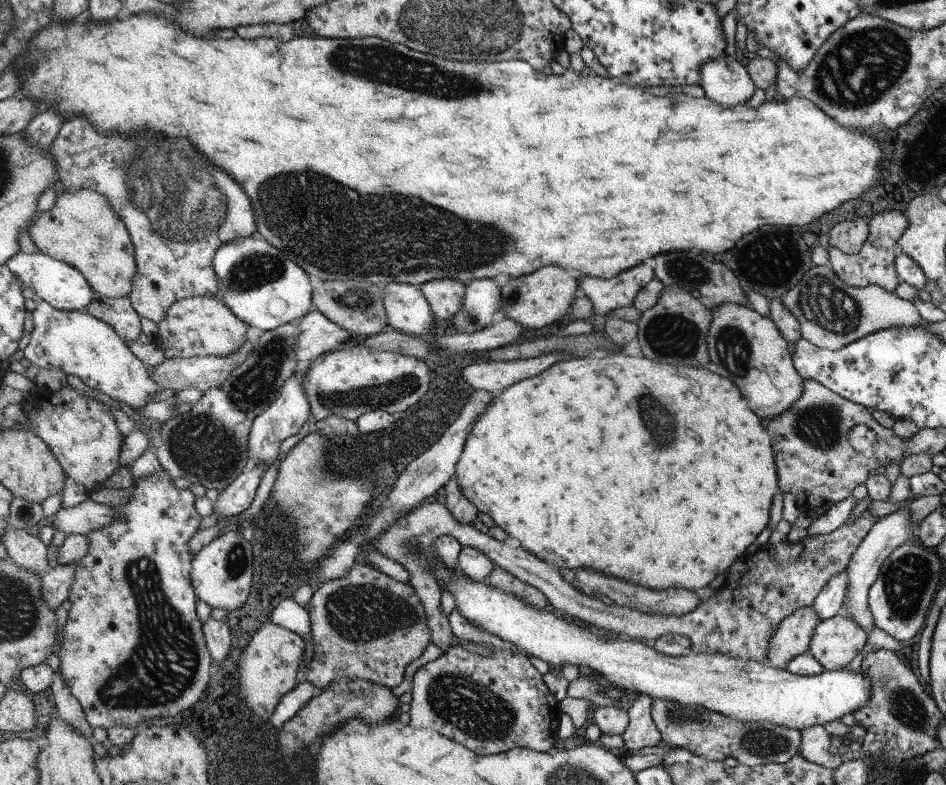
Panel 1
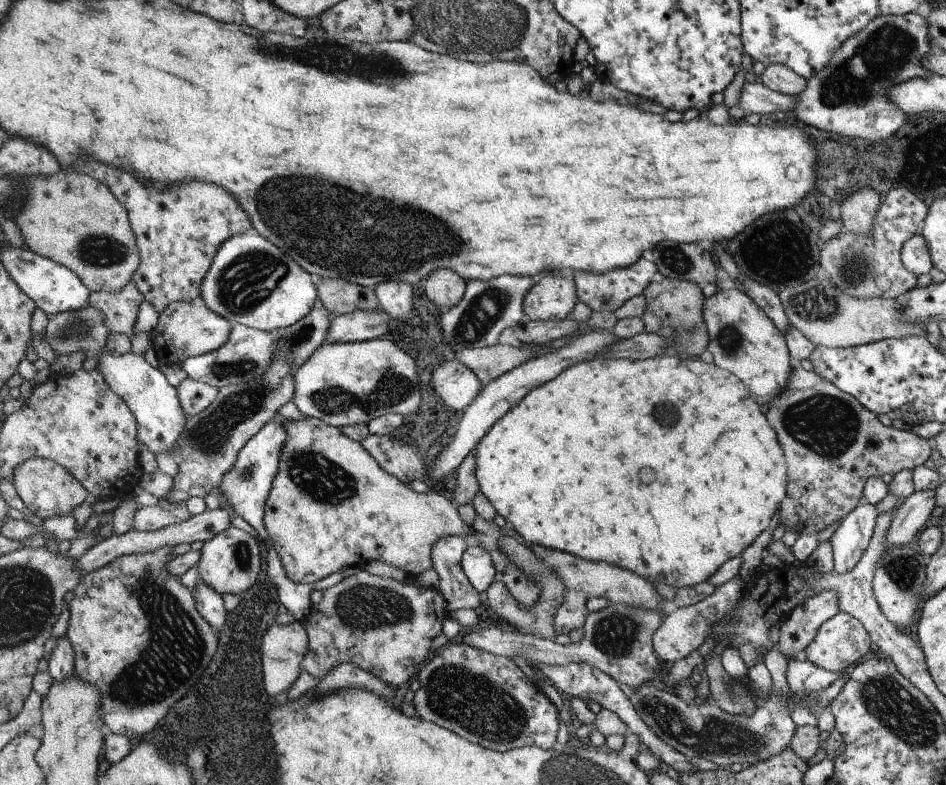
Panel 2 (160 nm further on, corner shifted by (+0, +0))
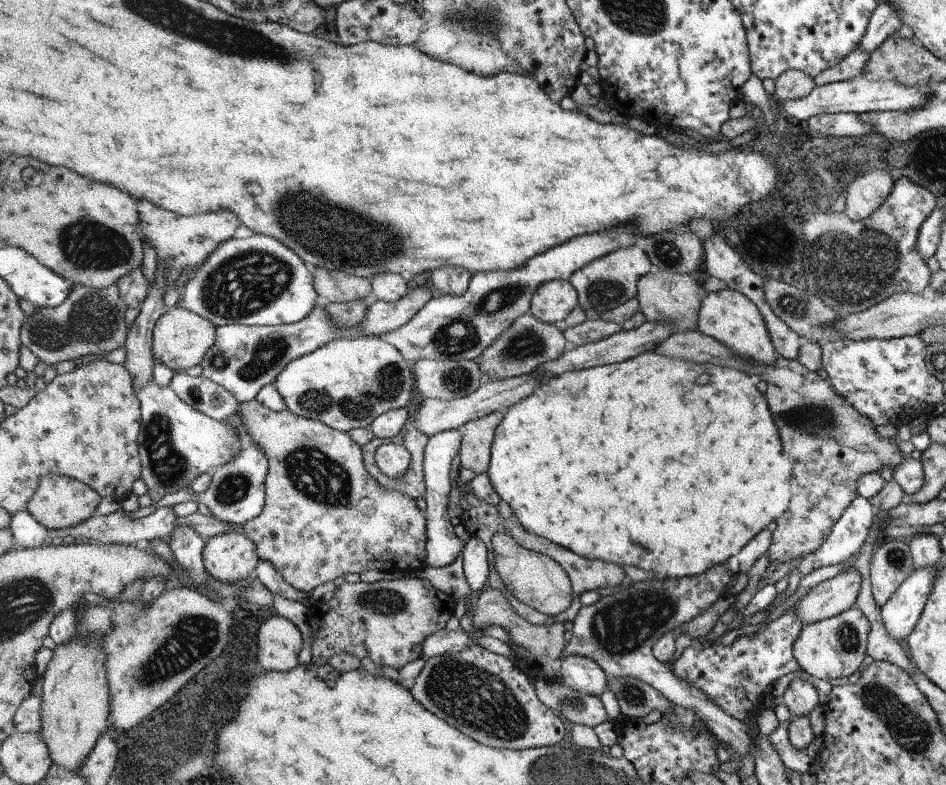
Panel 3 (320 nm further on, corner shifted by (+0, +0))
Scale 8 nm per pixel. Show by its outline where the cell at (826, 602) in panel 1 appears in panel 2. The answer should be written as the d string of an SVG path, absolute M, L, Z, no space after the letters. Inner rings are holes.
M865 502L840 521L829 539L833 548L834 573L851 571L859 564L875 534L878 518L875 505Z

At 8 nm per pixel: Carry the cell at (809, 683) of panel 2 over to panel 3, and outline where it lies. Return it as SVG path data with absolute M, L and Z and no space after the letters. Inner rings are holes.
M796 679L785 690L781 703L796 717L808 717L819 704L816 688L806 680Z

